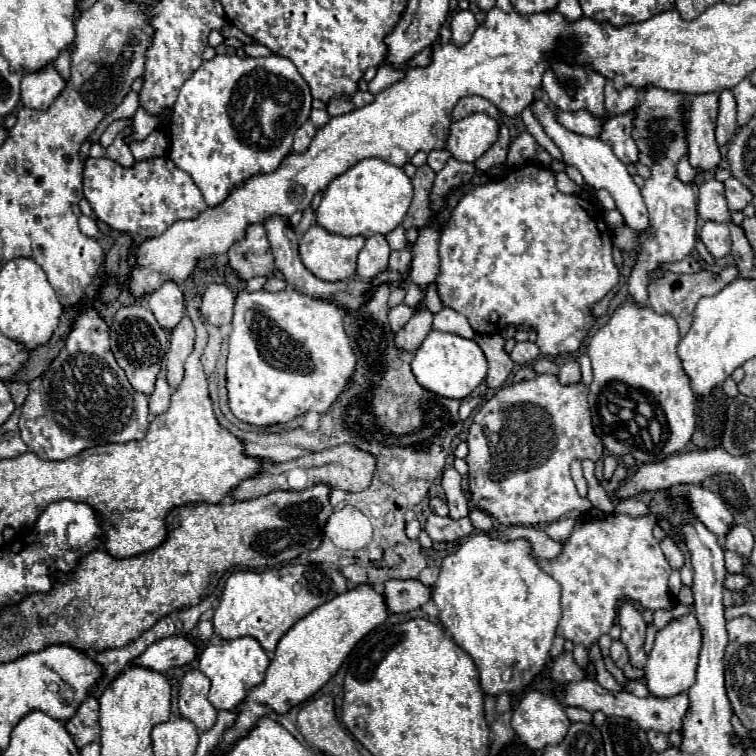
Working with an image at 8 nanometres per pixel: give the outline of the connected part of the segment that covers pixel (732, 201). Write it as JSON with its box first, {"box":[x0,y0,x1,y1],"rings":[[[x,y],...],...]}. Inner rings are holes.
{"box":[724,178,752,212],"rings":[[[728,178],[724,182],[724,188],[726,188],[726,200],[728,200],[730,212],[744,210],[744,206],[752,202],[752,194],[736,178]]]}

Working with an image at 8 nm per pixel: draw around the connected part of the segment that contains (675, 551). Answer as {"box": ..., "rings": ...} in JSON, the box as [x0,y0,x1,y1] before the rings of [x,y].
{"box":[660,538,684,570],"rings":[[[664,538],[660,542],[660,548],[662,548],[662,552],[664,552],[664,556],[666,556],[668,564],[670,564],[670,568],[680,570],[684,566],[684,552],[672,542],[672,538]]]}

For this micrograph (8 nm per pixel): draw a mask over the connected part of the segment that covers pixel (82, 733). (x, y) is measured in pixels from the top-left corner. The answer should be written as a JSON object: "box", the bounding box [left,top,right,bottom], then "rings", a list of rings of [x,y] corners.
{"box":[66,696,100,748],"rings":[[[88,696],[76,714],[66,722],[66,730],[72,734],[74,744],[84,748],[90,742],[100,740],[100,724],[98,724],[98,700]]]}

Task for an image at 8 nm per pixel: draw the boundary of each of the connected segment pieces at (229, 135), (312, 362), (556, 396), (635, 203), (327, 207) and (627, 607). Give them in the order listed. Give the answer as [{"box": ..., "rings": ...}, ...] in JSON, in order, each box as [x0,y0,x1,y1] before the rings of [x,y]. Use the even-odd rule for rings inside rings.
[{"box":[170,54,310,206],"rings":[[[278,54],[268,58],[214,56],[210,62],[202,62],[180,88],[170,122],[170,160],[192,176],[206,204],[216,206],[246,178],[278,168],[282,158],[292,152],[294,132],[308,120],[310,110],[310,88],[288,58]],[[268,76],[274,76],[280,88],[292,94],[292,100],[282,104],[274,120],[258,122],[256,112],[262,100],[272,98],[272,86],[264,82]]]},{"box":[226,288,356,426],"rings":[[[292,288],[280,292],[240,292],[236,298],[236,312],[232,318],[232,334],[228,340],[226,358],[226,388],[228,406],[240,422],[254,426],[288,424],[306,412],[326,414],[328,408],[350,384],[356,370],[356,354],[352,352],[348,334],[342,324],[344,314],[334,302],[316,300],[298,294]]]},{"box":[468,374,602,524],"rings":[[[542,374],[534,380],[520,384],[508,384],[498,390],[474,416],[468,432],[468,468],[470,468],[470,492],[476,508],[494,516],[500,524],[550,524],[574,512],[584,514],[590,510],[590,502],[580,498],[574,482],[570,478],[570,462],[574,458],[598,460],[602,458],[602,442],[592,430],[590,406],[588,406],[588,386],[574,384],[562,386],[554,374]]]},{"box":[532,100,650,234],"rings":[[[536,100],[532,104],[532,110],[538,118],[538,122],[544,126],[544,132],[554,140],[554,144],[562,150],[564,162],[572,164],[580,170],[580,174],[584,176],[584,180],[592,186],[592,188],[604,188],[610,192],[610,196],[616,202],[616,210],[622,214],[624,224],[628,228],[632,228],[636,234],[644,234],[650,230],[650,220],[648,220],[648,210],[644,204],[644,198],[640,194],[640,188],[636,186],[636,182],[632,180],[632,176],[626,170],[626,164],[622,164],[616,154],[612,152],[612,148],[608,144],[604,144],[600,138],[588,138],[588,136],[580,136],[574,134],[570,130],[566,130],[564,126],[560,126],[556,122],[556,110],[550,110],[542,100]]]},{"box":[316,158,412,236],"rings":[[[366,158],[330,182],[316,210],[316,222],[340,236],[374,236],[392,232],[412,200],[412,182],[402,168],[380,158]]]},{"box":[618,600,646,666],"rings":[[[624,600],[620,606],[618,624],[622,628],[620,640],[626,644],[626,648],[630,652],[630,662],[634,666],[644,666],[646,654],[642,650],[642,644],[644,644],[644,634],[646,634],[646,622],[630,600]]]}]

